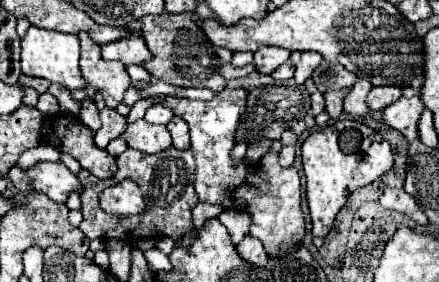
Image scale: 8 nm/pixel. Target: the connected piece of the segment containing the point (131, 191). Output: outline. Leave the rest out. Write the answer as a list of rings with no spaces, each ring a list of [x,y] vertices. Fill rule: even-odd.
[[[123,181],[115,187],[105,189],[99,199],[103,209],[115,216],[137,215],[145,207],[143,195],[133,181]]]

